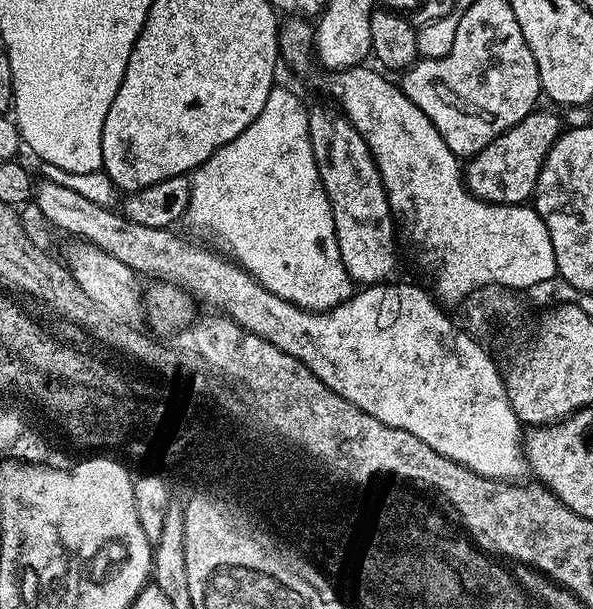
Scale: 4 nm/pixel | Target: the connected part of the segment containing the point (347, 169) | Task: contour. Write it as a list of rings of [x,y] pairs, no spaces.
[[[312,108],[308,114],[308,129],[310,130],[310,144],[314,150],[314,162],[318,162],[318,174],[322,178],[322,186],[326,190],[326,194],[330,198],[330,210],[334,214],[334,232],[338,238],[338,250],[340,251],[340,257],[344,263],[344,270],[347,276],[352,279],[357,285],[367,286],[370,284],[383,284],[389,279],[388,276],[396,268],[396,232],[398,236],[398,225],[390,210],[390,202],[388,201],[388,195],[384,189],[384,183],[380,177],[380,171],[378,166],[374,162],[372,157],[372,151],[370,146],[362,138],[362,134],[358,134],[358,130],[354,130],[354,126],[348,121],[347,116],[343,112],[332,108]]]

